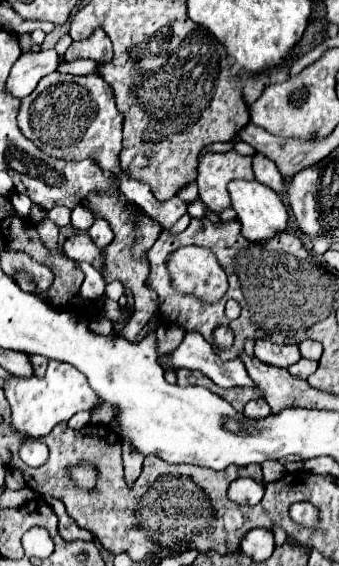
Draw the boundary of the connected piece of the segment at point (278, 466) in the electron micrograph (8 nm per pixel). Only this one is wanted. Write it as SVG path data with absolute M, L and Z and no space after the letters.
M265 460L265 482L275 482L285 474L285 466L277 460Z

